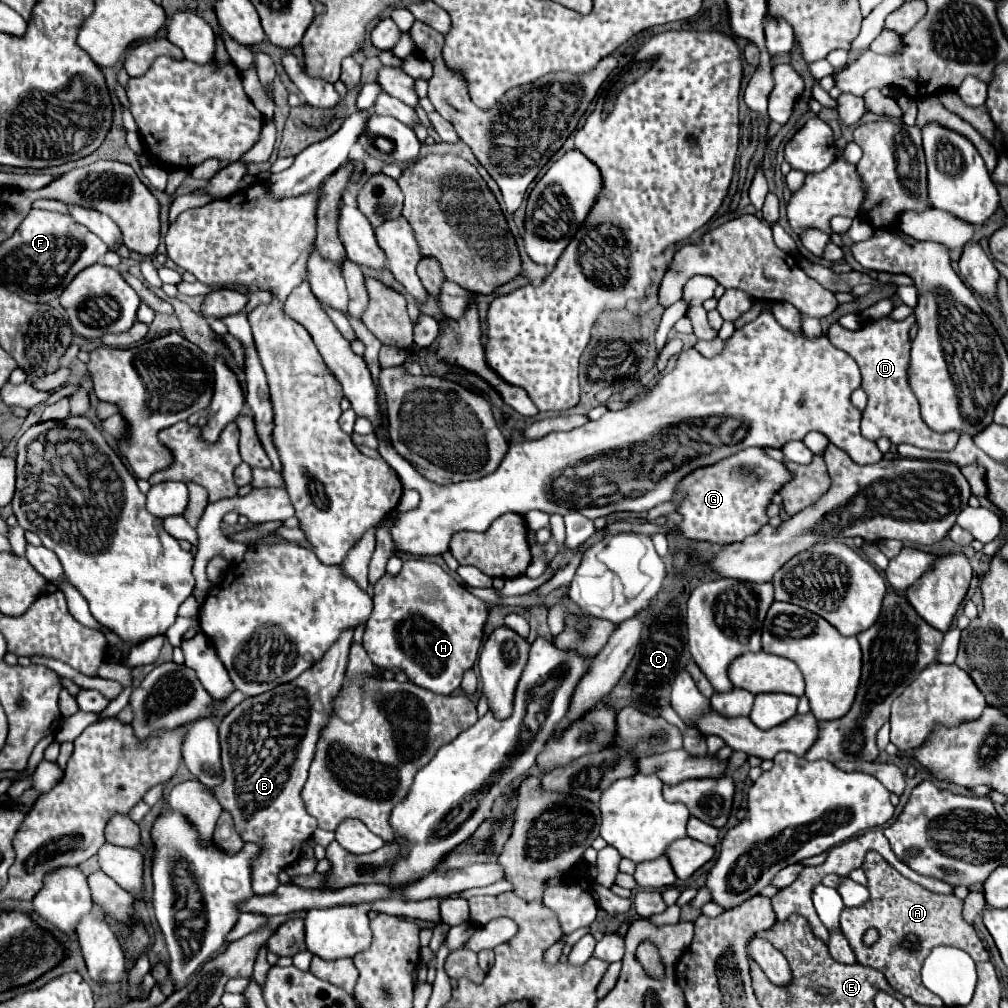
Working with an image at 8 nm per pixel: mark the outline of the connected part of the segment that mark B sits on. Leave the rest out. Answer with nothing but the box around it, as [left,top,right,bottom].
[213,631,353,895]

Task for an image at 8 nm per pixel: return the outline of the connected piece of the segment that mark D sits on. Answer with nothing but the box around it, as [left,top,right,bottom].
[827,315,957,451]

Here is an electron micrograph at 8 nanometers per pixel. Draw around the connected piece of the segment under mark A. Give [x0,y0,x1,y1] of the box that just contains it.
[841,851,989,1007]

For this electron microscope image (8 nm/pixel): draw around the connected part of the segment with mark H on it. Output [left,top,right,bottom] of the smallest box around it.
[363,559,536,695]

